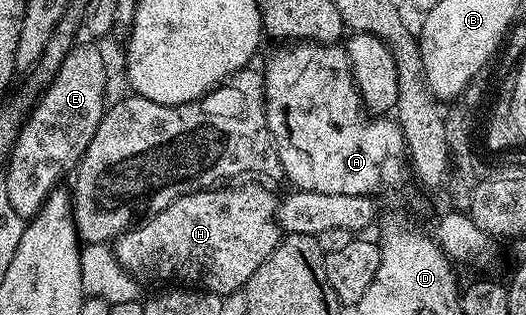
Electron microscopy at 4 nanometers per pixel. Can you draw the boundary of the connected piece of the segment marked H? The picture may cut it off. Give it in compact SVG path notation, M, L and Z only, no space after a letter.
M238 183L233 187L204 187L199 193L178 197L164 211L125 230L112 245L119 267L141 283L189 283L191 286L201 287L207 293L219 295L245 290L256 267L260 267L260 263L264 263L264 259L272 255L284 234L278 227L279 194L274 194L266 183L242 184L246 183Z

